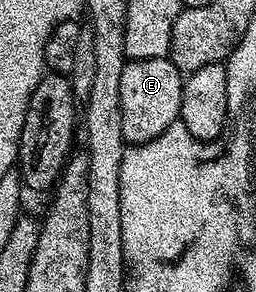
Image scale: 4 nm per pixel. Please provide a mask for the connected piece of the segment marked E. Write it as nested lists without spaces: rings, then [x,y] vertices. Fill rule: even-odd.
[[[168,57],[129,60],[122,71],[122,135],[125,142],[140,145],[177,124],[182,107],[184,77]]]

